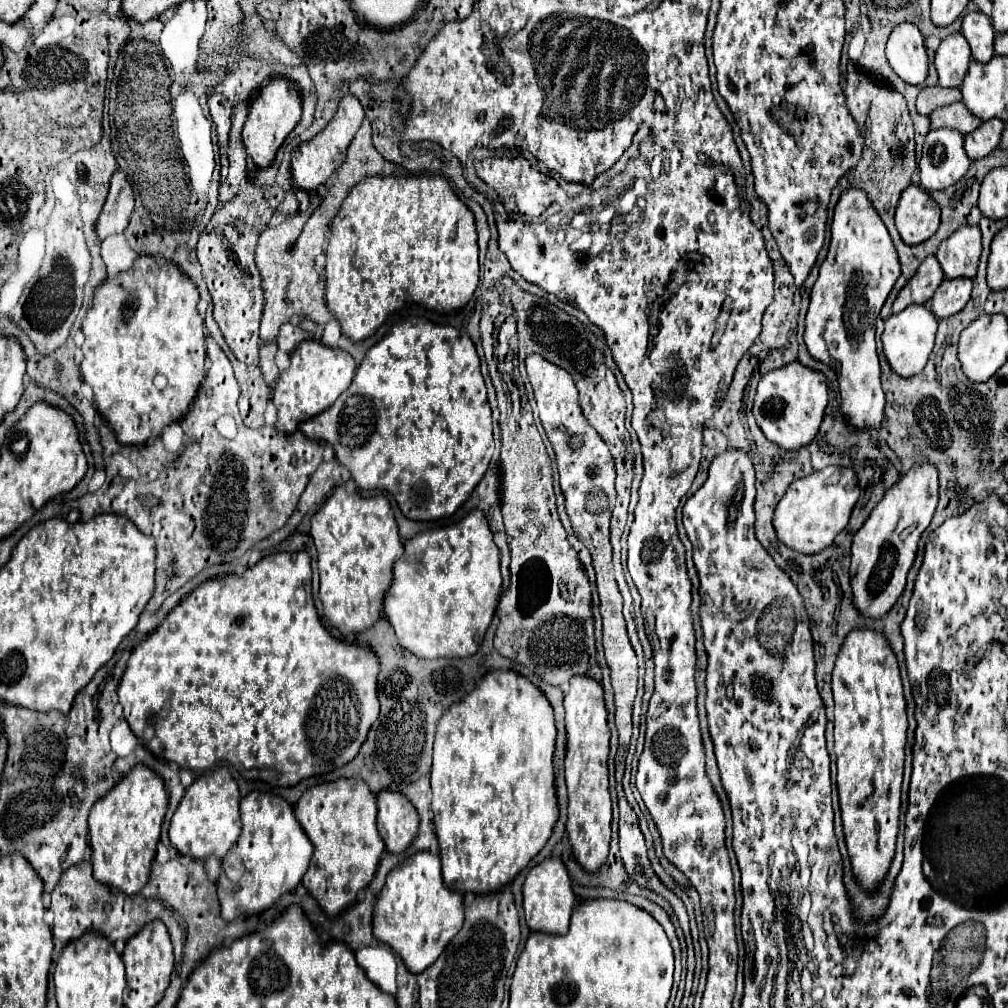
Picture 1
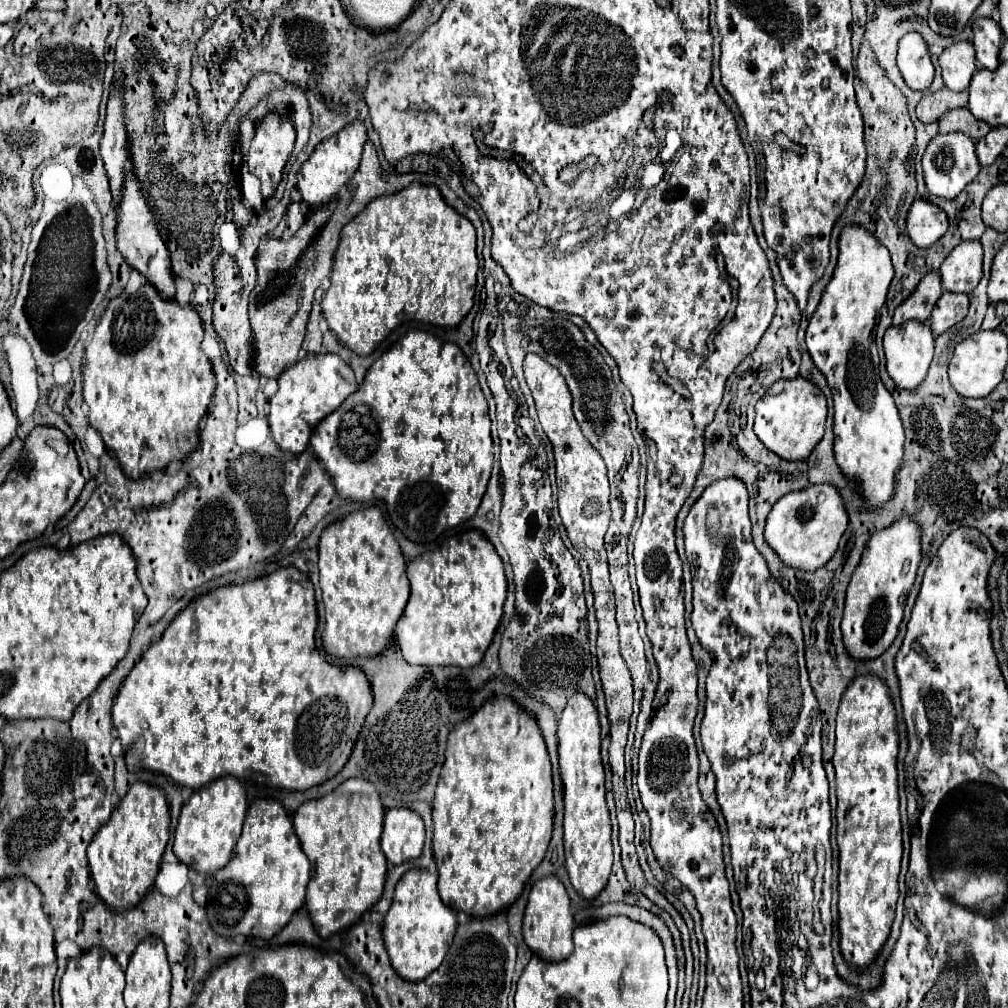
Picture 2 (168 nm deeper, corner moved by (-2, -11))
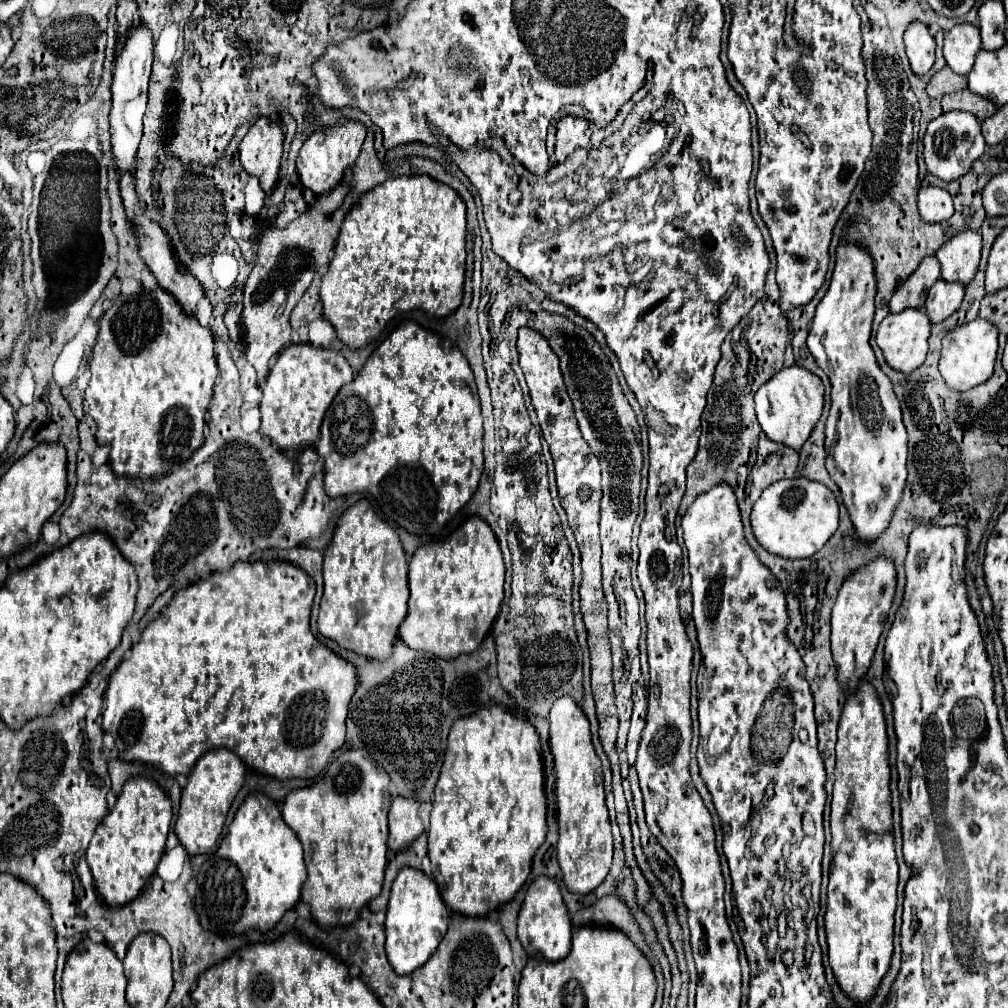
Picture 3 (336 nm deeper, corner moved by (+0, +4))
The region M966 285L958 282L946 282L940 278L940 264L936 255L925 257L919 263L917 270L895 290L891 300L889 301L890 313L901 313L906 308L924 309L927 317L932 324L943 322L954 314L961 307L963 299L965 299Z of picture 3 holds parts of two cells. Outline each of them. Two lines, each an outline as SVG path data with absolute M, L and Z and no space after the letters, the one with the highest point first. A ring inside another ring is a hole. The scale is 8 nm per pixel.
M936 255L925 257L917 270L895 290L889 301L890 313L901 313L906 308L922 309L931 286L940 278L940 264Z
M939 278L929 292L924 303L924 311L932 324L943 322L961 307L965 299L966 285L958 282L946 282Z

